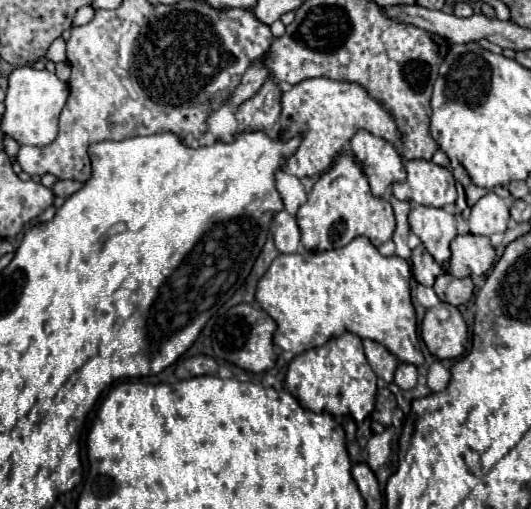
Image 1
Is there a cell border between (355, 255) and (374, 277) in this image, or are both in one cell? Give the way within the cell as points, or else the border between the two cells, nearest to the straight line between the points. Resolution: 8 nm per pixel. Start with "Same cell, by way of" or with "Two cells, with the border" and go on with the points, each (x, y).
Same cell, by way of (374, 273)

